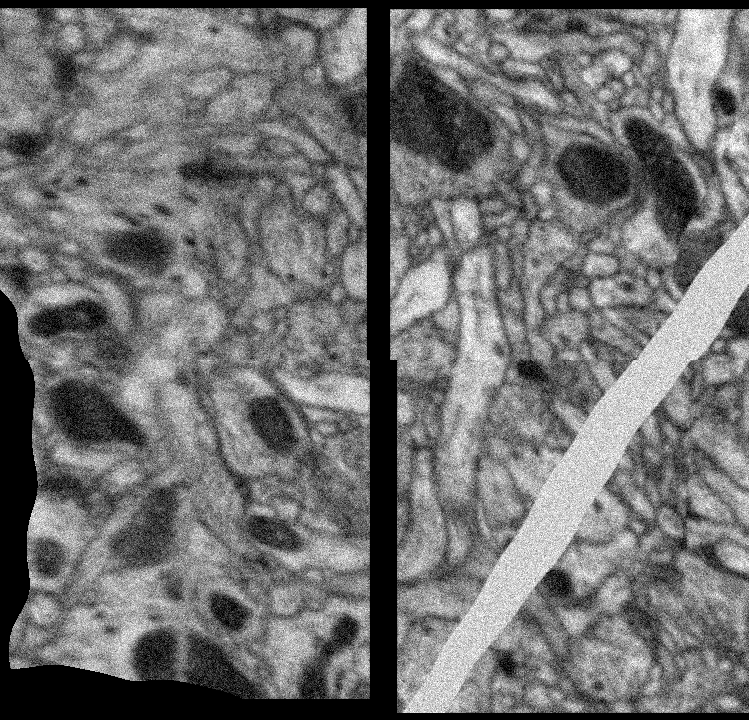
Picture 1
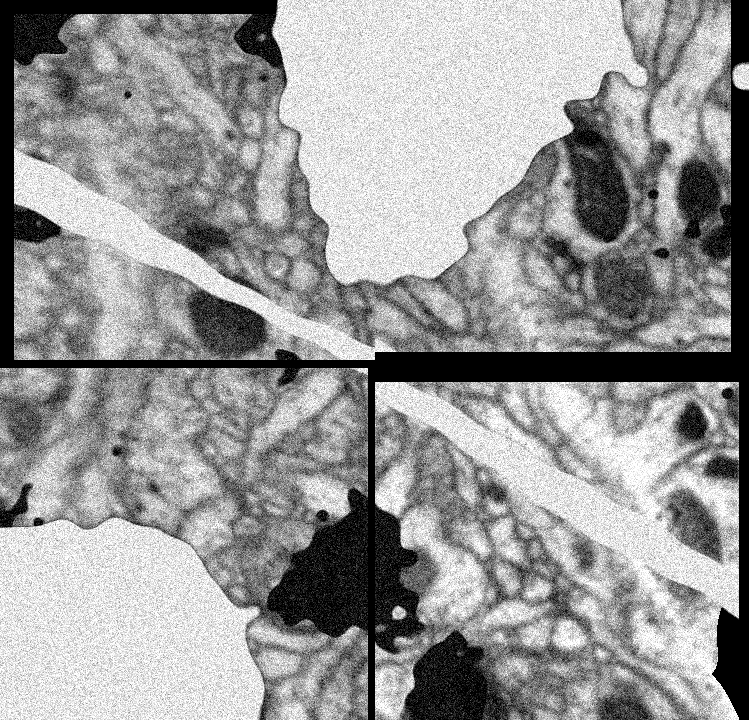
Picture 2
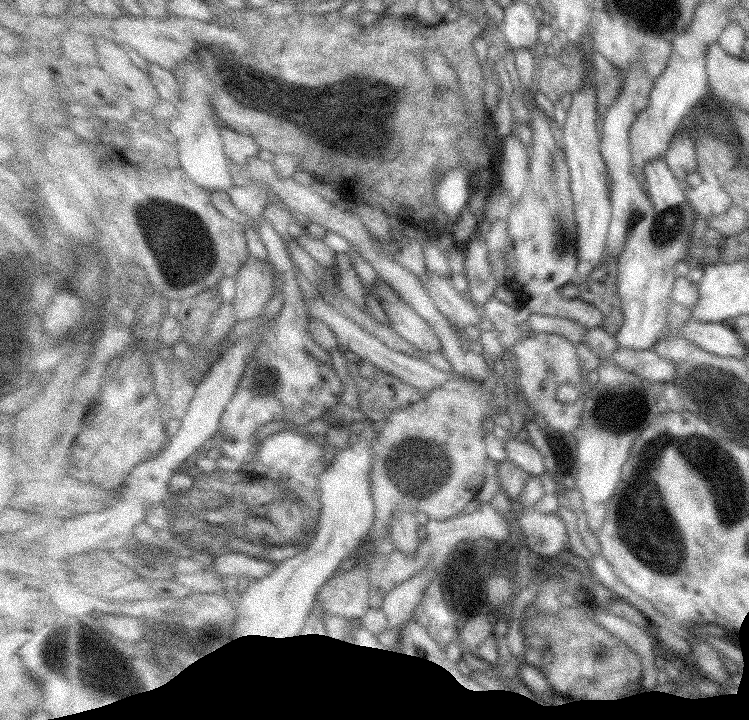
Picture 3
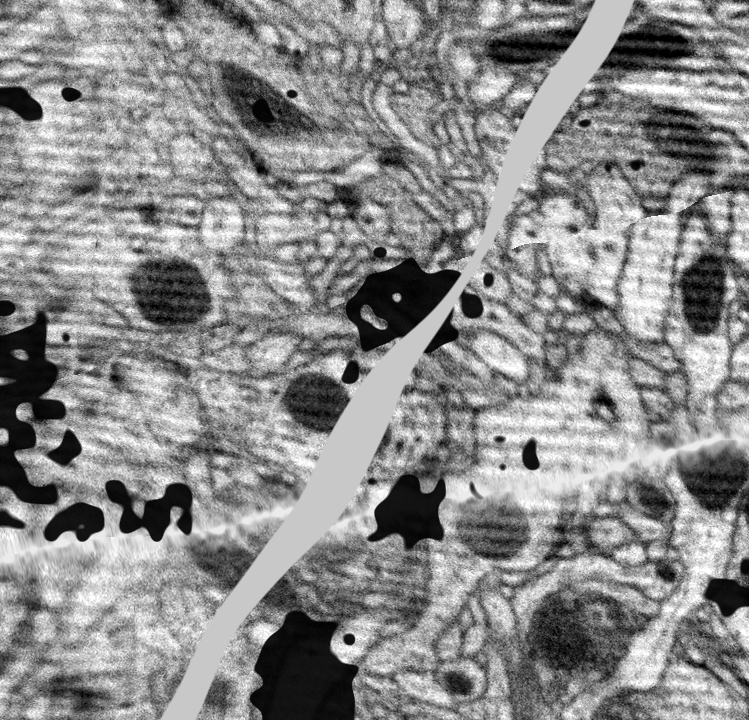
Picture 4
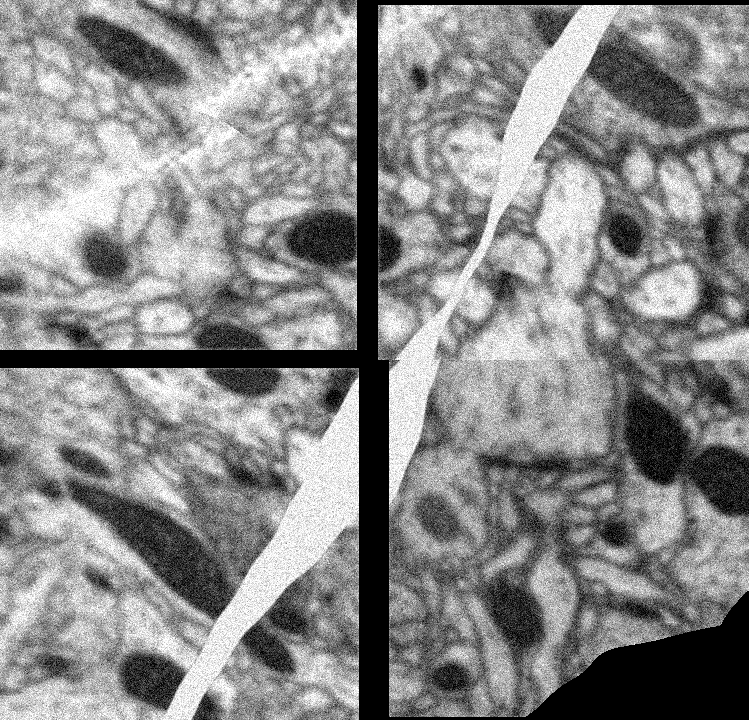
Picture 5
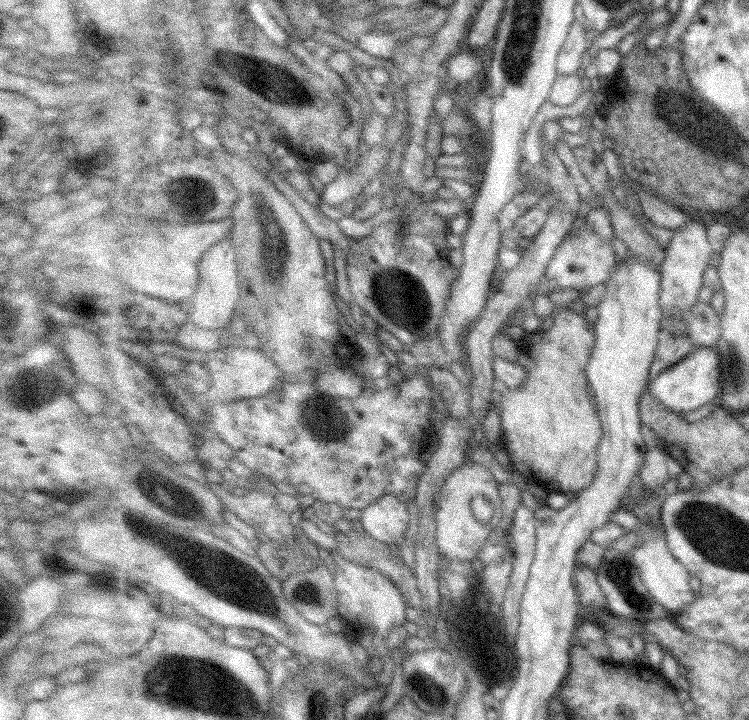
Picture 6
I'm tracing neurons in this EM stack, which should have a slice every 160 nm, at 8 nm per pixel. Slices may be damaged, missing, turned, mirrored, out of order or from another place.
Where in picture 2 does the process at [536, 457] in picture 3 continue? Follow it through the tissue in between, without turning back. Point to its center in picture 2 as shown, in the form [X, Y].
[501, 530]

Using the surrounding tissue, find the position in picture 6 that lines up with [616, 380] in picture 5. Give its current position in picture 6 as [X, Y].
[609, 434]

